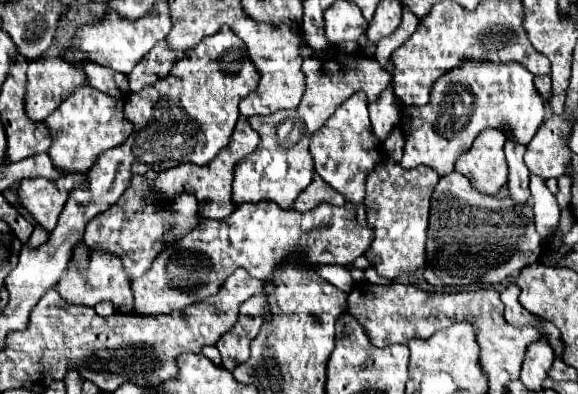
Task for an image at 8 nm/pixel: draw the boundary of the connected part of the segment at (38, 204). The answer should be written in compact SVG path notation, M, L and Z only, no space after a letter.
M79 172L59 176L57 180L49 178L21 180L17 188L17 202L35 218L39 226L51 232L69 198L69 192L81 182L85 182L85 174Z

